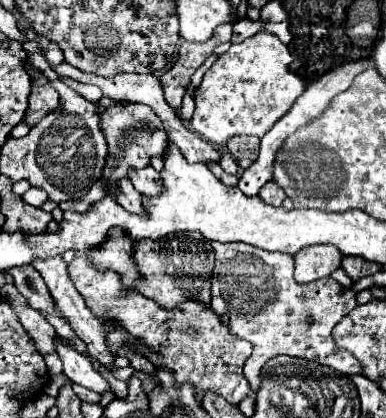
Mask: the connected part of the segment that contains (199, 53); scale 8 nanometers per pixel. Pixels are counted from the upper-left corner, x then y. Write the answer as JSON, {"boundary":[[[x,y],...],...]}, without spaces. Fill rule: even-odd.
{"boundary":[[[229,21],[229,23],[223,23],[221,27],[217,27],[213,37],[205,43],[185,41],[179,49],[179,55],[177,55],[177,61],[173,63],[173,67],[159,77],[165,99],[175,111],[179,111],[179,107],[181,107],[181,99],[185,95],[185,89],[189,87],[189,79],[195,73],[195,69],[203,65],[203,61],[213,53],[213,49],[217,45],[227,43],[231,39],[233,23],[235,21]]]}

